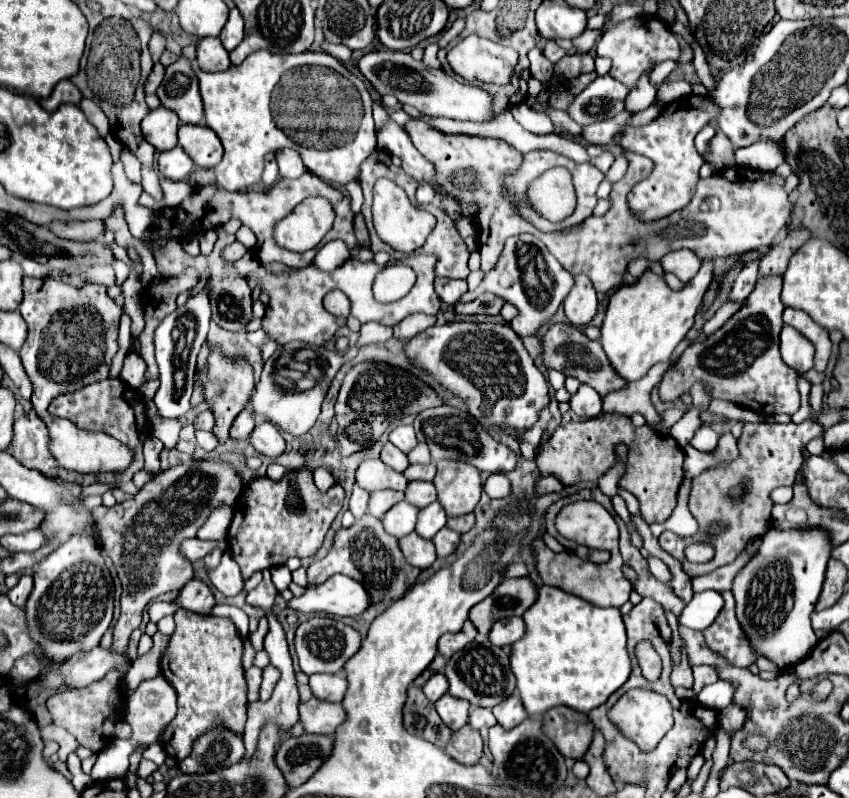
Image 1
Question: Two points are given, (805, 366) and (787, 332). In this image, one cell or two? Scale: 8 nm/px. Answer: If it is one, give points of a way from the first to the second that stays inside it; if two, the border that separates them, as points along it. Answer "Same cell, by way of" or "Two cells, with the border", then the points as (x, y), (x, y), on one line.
Same cell, by way of (802, 349)

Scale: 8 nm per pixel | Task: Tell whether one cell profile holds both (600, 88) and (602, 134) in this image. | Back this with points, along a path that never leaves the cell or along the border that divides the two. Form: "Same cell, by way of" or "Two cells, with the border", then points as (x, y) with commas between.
Two cells, with the border (582, 127), (603, 124), (605, 120), (619, 117), (620, 113), (624, 111)

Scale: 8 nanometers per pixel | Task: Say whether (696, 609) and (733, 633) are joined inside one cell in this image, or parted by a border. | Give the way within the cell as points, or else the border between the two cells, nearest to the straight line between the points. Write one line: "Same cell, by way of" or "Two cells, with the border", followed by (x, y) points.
Two cells, with the border (703, 633), (707, 628), (711, 627), (711, 624), (715, 623), (717, 616), (719, 616), (723, 609), (724, 598), (721, 596), (721, 593)

